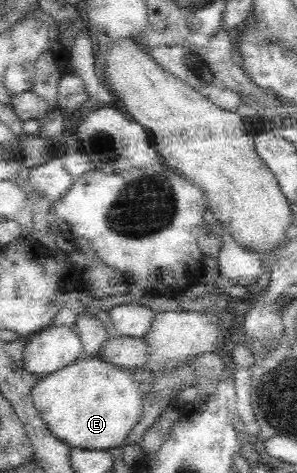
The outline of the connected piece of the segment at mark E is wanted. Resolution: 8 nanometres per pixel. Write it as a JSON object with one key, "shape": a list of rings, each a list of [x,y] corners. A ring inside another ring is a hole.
{"shape":[[[82,356],[73,364],[37,379],[37,384],[32,388],[34,407],[51,434],[69,447],[85,450],[121,447],[131,428],[141,419],[144,395],[139,390],[139,383],[135,381],[131,371],[103,361],[99,356],[90,359]]]}

